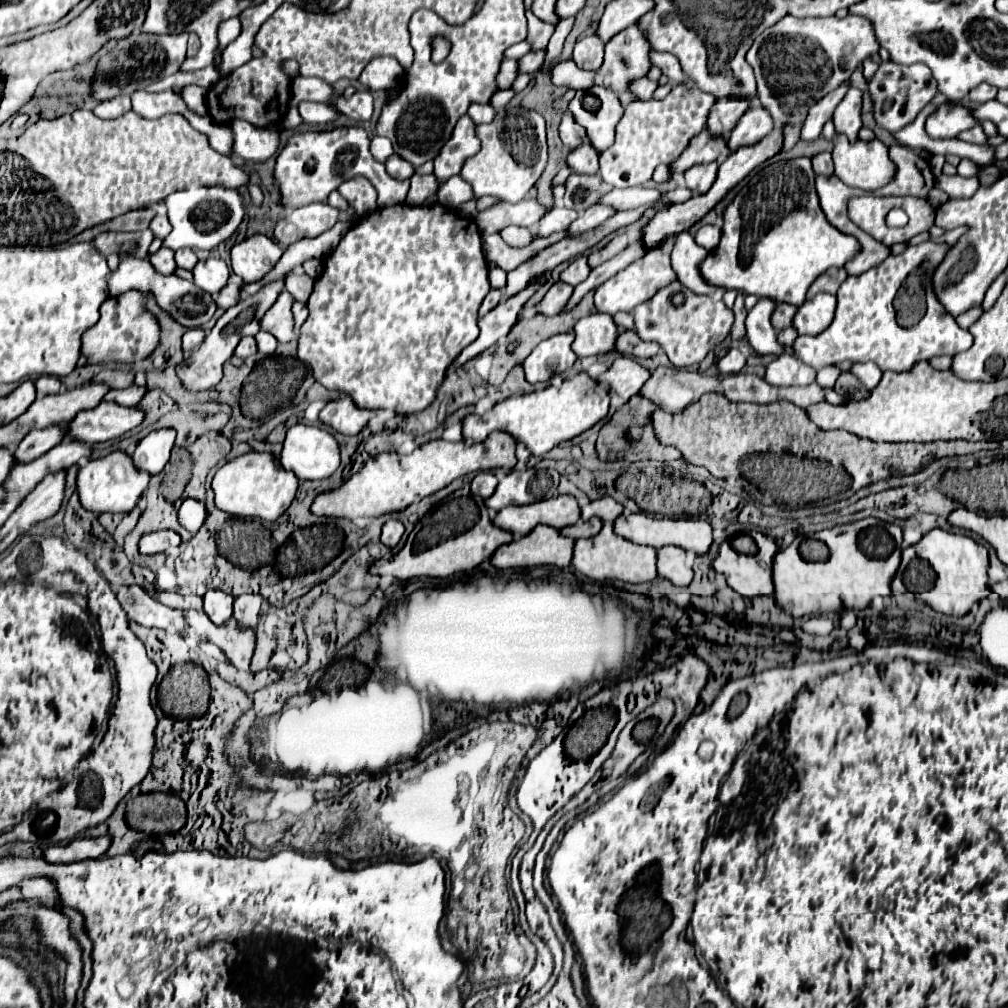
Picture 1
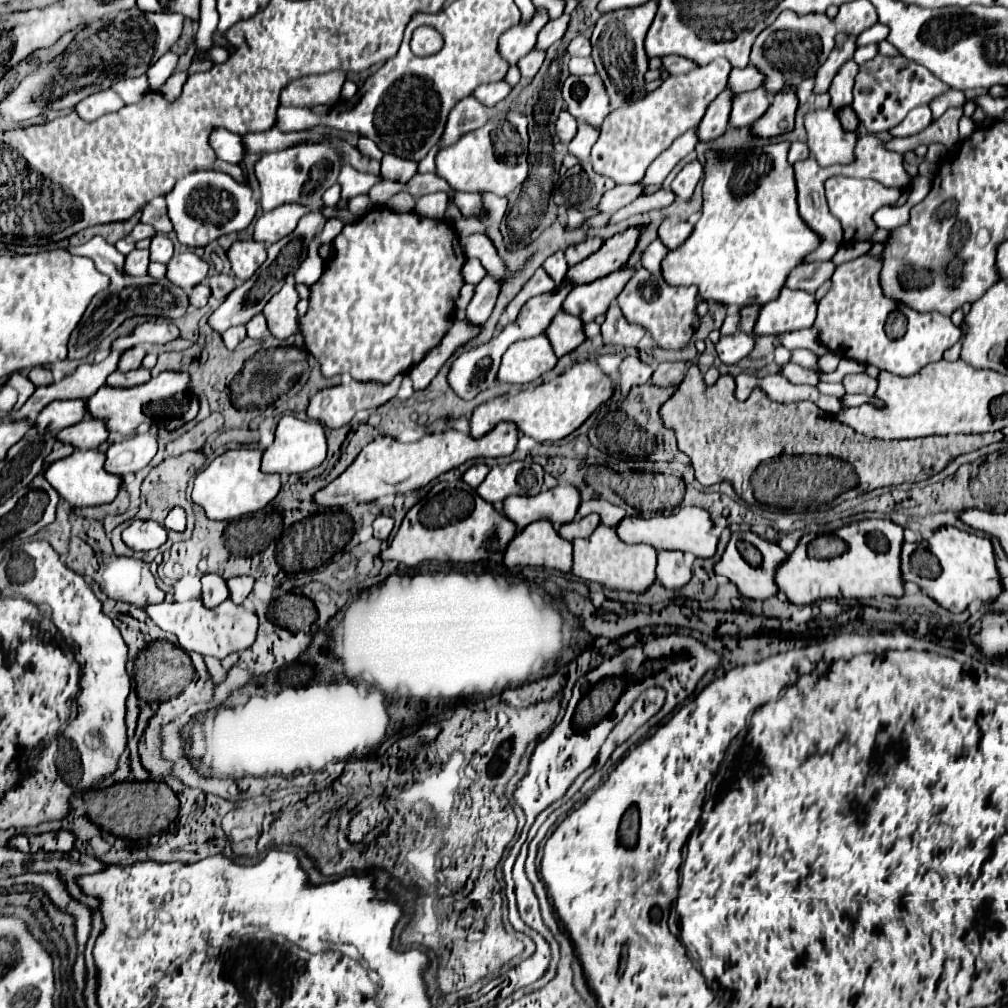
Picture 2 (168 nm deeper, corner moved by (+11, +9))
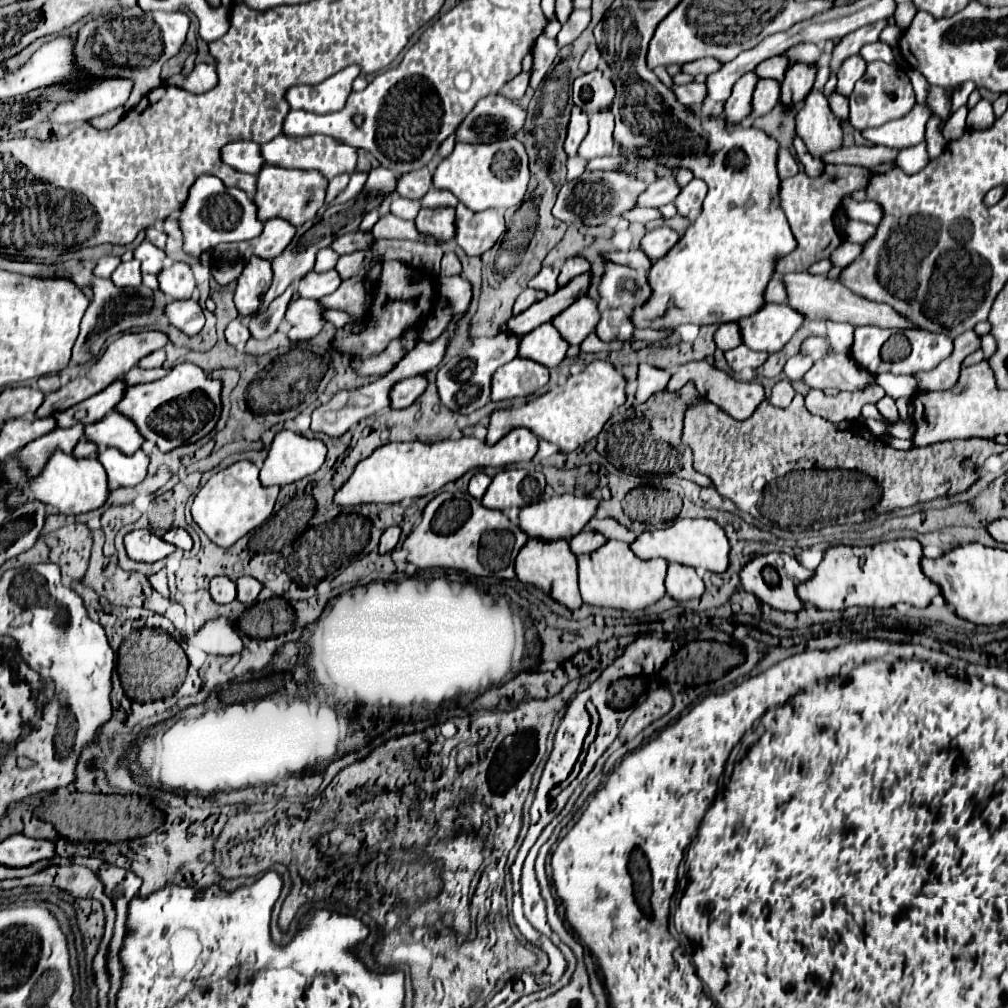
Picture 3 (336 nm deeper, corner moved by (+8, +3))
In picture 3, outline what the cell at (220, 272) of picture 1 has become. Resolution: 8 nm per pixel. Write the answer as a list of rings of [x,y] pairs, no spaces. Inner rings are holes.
[[[173,263],[159,273],[159,289],[169,299],[189,299],[195,291],[195,277],[187,263]]]

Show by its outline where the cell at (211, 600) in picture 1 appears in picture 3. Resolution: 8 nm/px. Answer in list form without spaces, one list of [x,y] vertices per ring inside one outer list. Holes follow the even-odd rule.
[[[213,577],[209,593],[217,603],[231,603],[235,601],[235,583],[229,577]]]

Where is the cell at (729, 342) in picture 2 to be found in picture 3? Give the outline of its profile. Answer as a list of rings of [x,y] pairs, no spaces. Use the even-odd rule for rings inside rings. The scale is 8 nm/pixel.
[[[739,345],[735,349],[725,351],[725,359],[729,363],[729,367],[739,373],[741,369],[757,369],[759,365],[763,365],[767,361],[767,353],[757,353],[751,351],[747,345]]]

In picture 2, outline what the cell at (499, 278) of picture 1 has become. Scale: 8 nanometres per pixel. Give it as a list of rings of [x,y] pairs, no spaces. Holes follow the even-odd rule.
[[[466,259],[466,263],[462,265],[462,279],[464,283],[470,285],[478,285],[486,275],[486,269],[480,265],[478,259]]]

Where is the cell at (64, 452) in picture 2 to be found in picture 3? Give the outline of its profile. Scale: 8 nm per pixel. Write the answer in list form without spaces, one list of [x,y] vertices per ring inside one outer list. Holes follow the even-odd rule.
[[[81,439],[77,445],[75,445],[75,457],[79,459],[79,457],[89,457],[91,453],[95,453],[97,451],[97,447],[93,445],[93,443],[89,443],[87,439]]]

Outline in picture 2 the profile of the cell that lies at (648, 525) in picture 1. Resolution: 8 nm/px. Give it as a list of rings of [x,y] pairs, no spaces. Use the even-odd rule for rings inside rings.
[[[682,507],[680,513],[668,515],[668,517],[664,517],[664,515],[656,515],[656,517],[650,517],[650,519],[626,517],[616,527],[616,533],[628,545],[646,543],[646,545],[652,545],[656,551],[664,551],[664,549],[668,549],[668,551],[684,551],[684,553],[690,551],[696,557],[710,559],[710,557],[714,557],[716,545],[718,545],[718,537],[712,535],[712,527],[714,527],[714,523],[712,523],[710,513],[706,509]]]

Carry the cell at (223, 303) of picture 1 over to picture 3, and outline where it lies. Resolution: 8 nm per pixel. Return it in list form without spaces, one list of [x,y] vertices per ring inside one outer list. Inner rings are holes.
[[[185,299],[185,301],[171,301],[167,307],[167,317],[171,325],[187,333],[189,337],[197,335],[201,327],[205,325],[205,317],[201,311],[201,305],[197,299]]]

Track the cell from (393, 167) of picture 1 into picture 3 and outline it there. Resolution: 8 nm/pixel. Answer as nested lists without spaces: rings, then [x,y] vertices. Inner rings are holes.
[[[429,169],[409,171],[397,177],[397,193],[409,199],[421,199],[431,187],[431,173]]]

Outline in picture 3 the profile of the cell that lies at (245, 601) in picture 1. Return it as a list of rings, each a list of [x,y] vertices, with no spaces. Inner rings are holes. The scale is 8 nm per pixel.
[[[239,577],[237,581],[237,601],[241,603],[255,603],[257,601],[257,595],[261,591],[261,583],[253,577]]]

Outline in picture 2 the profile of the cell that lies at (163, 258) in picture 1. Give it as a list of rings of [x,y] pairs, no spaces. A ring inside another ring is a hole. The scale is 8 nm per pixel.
[[[134,249],[132,253],[128,253],[124,269],[132,277],[146,275],[146,269],[148,269],[148,249]]]

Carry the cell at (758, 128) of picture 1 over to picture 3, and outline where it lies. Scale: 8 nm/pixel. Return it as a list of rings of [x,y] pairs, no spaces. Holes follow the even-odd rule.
[[[761,79],[755,85],[753,101],[751,101],[751,113],[747,115],[747,121],[753,121],[757,117],[767,115],[777,103],[779,103],[779,89],[781,85],[773,79]]]

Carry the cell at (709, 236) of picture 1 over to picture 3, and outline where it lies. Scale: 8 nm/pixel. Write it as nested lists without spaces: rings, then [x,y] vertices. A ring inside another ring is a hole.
[[[661,227],[655,231],[649,231],[643,241],[641,241],[641,249],[649,255],[651,261],[661,259],[667,255],[667,251],[681,239],[681,235],[671,229],[671,227]]]

